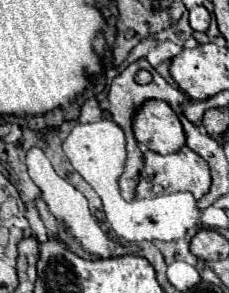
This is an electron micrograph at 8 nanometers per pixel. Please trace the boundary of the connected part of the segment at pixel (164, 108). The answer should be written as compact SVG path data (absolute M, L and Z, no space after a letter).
M149 99L133 115L135 139L147 149L167 155L175 153L185 145L185 133L179 117L165 101Z

